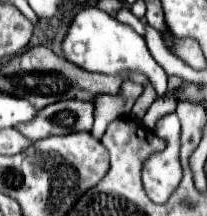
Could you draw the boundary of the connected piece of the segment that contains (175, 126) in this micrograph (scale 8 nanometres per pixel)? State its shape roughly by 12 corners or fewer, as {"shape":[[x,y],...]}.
{"shape":[[166,114],[156,122],[154,132],[178,146],[180,122],[178,116]]}

